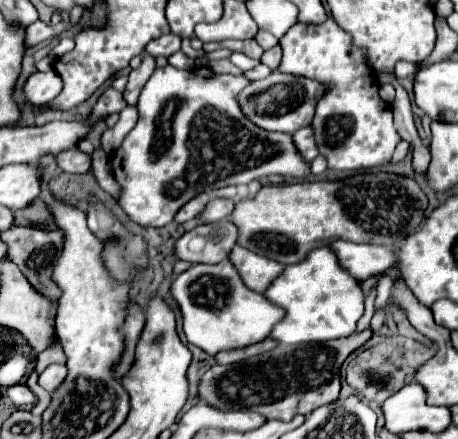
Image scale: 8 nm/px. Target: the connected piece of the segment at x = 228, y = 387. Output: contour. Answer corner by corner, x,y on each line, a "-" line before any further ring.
371,330
359,332
359,334
351,334
347,338
339,338
339,340
331,340
327,344
301,344
301,346
287,346
287,344
279,344
275,350
265,352
261,356
249,358
245,362
239,364
229,364
229,366
213,366
211,370
207,370
203,374
201,386
199,386
199,398
215,408
223,408
223,410
255,410
259,414
263,414
267,420
275,418
275,420
283,420
289,422
293,416
297,414
311,414
315,408
331,404
339,398
339,368
343,364
343,360
357,350
359,346
363,346
369,338
371,338

